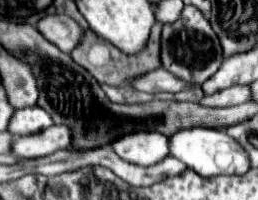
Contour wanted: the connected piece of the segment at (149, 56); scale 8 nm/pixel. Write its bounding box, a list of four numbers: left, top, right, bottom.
[71,22,161,86]

